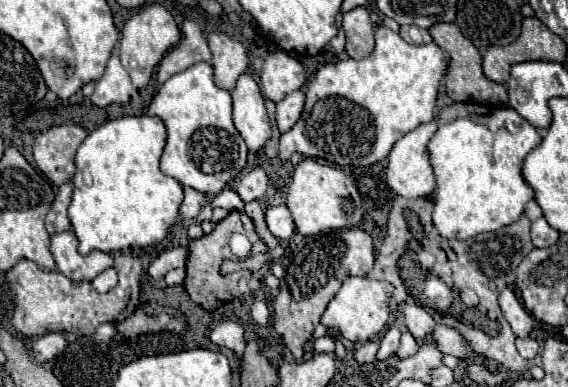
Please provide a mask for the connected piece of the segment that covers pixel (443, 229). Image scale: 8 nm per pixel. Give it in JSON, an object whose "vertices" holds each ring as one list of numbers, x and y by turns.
{"vertices":[[452,104,438,114,438,132,428,142,436,174,434,226,448,240,466,240,516,222,534,190,522,176,522,162,542,138,538,130,512,108]]}

